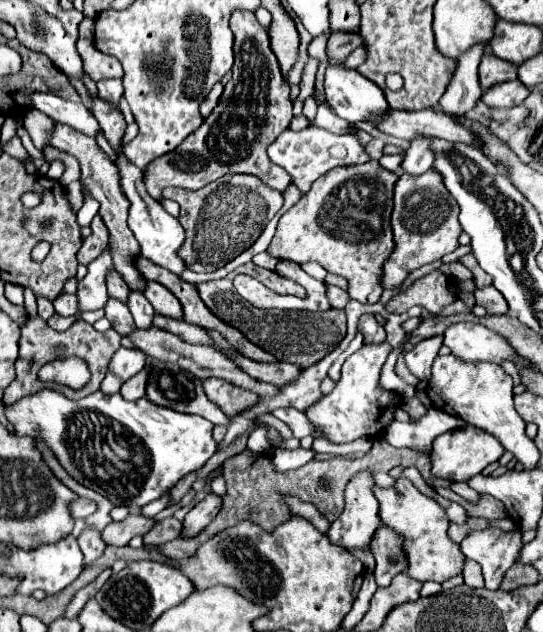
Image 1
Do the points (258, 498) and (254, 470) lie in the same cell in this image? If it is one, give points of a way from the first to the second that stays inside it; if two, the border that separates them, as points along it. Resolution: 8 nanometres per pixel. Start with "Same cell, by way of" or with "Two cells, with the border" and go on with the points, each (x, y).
Same cell, by way of (251, 484)

